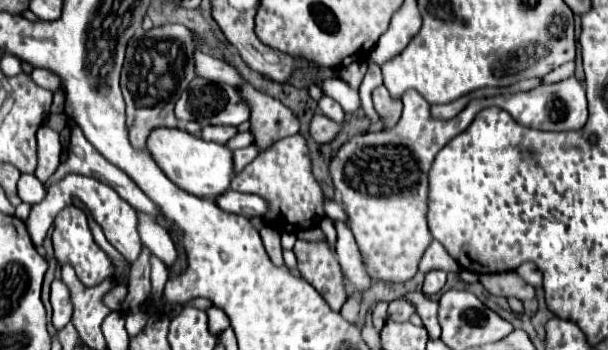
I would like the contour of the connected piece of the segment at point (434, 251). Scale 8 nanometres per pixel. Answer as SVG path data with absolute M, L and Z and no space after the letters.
M432 239L432 243L428 245L428 249L424 251L422 259L420 259L420 265L418 269L422 273L428 273L432 269L442 269L442 271L460 271L460 265L446 253L446 249L436 241Z

